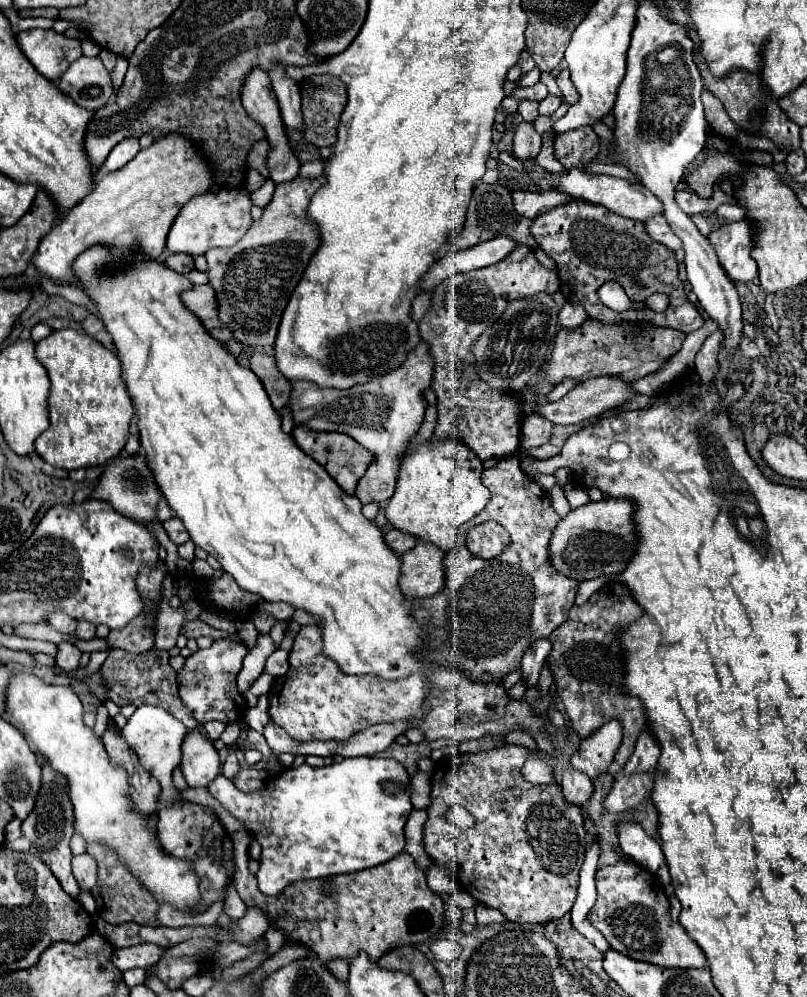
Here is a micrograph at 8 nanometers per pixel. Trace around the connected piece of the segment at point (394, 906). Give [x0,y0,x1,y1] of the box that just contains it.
[233,832,445,960]

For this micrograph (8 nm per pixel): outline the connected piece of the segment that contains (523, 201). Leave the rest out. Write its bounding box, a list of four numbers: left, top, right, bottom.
[513,190,575,218]

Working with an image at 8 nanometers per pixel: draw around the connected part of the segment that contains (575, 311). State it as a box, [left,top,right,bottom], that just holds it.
[559,302,587,330]

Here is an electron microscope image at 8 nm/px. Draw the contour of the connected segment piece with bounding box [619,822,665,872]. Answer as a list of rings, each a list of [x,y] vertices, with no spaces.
[[[621,824],[619,826],[619,842],[623,852],[637,864],[641,864],[643,868],[655,872],[661,862],[663,862],[663,850],[657,844],[657,840],[653,840],[651,836],[647,836],[643,832],[641,826],[637,824]]]

